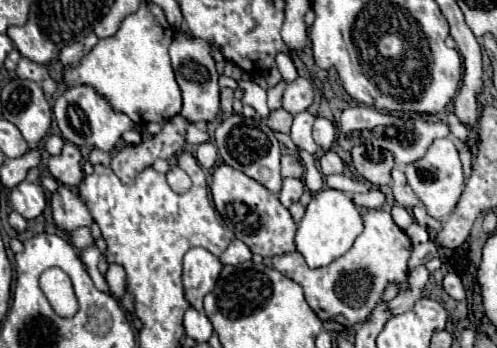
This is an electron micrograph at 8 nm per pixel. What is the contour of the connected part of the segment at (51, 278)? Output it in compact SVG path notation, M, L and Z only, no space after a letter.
M59 268L45 270L39 278L39 286L45 298L49 300L49 304L53 306L55 314L61 314L63 318L71 318L77 312L75 292L73 292L69 276L63 270Z

